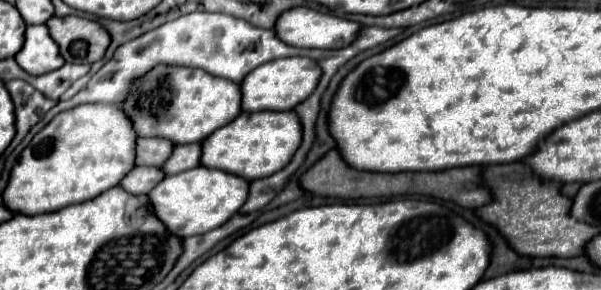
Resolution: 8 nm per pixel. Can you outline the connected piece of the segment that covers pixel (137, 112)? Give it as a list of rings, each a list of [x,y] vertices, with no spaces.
[[[159,65],[135,83],[131,95],[123,101],[123,107],[129,113],[139,137],[165,137],[171,139],[175,145],[195,143],[207,139],[213,131],[231,123],[241,113],[241,85],[229,79],[207,75],[201,69]]]

